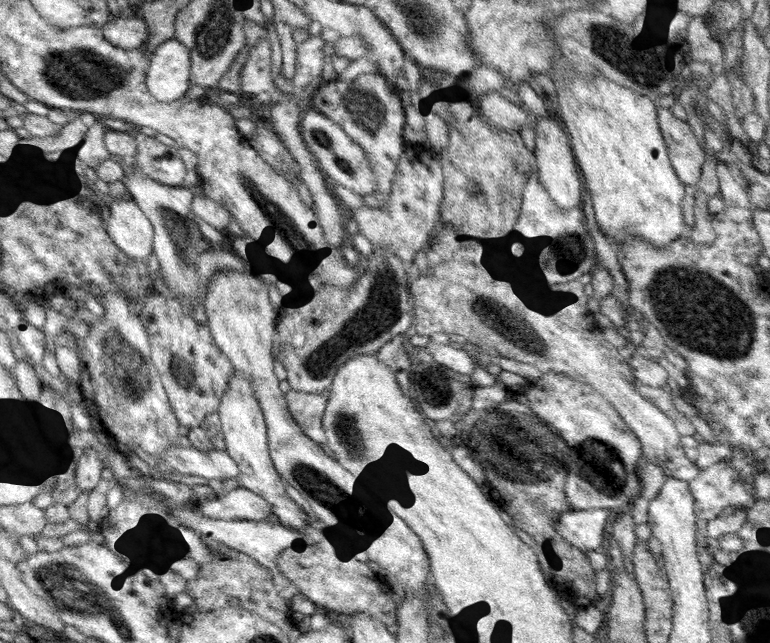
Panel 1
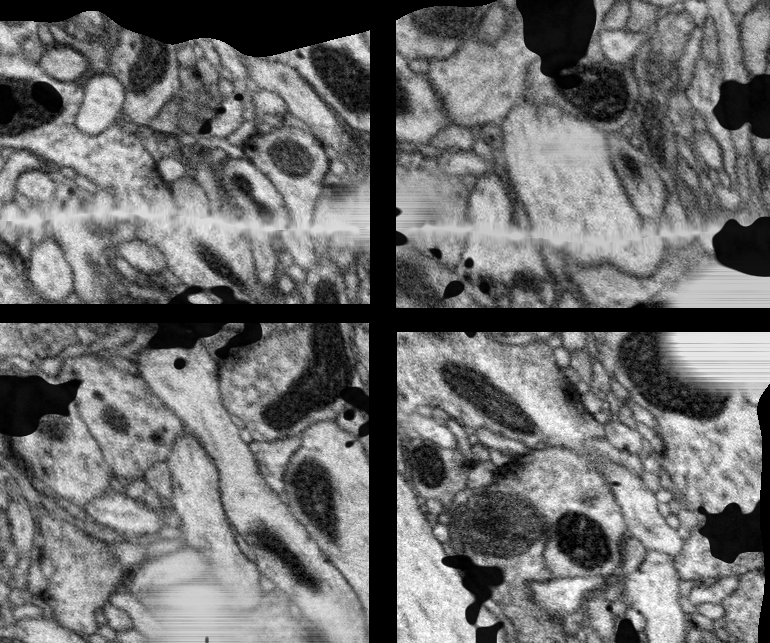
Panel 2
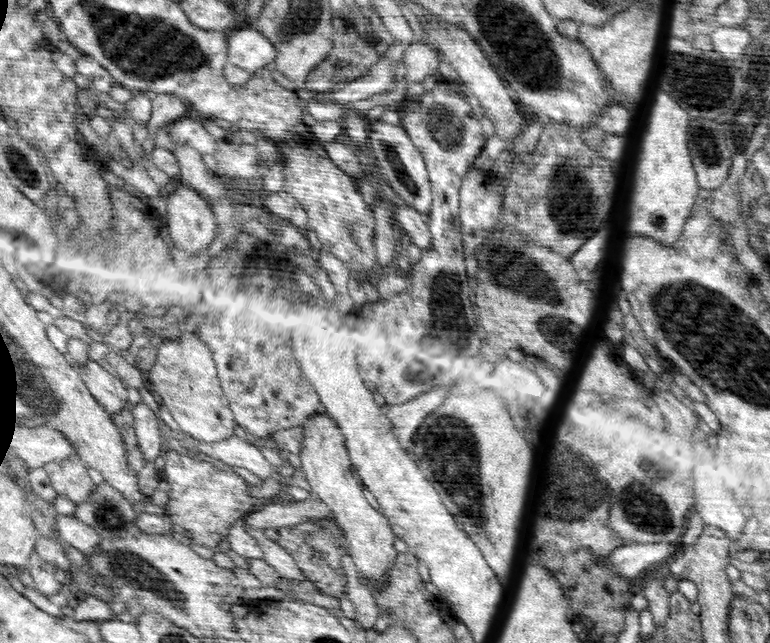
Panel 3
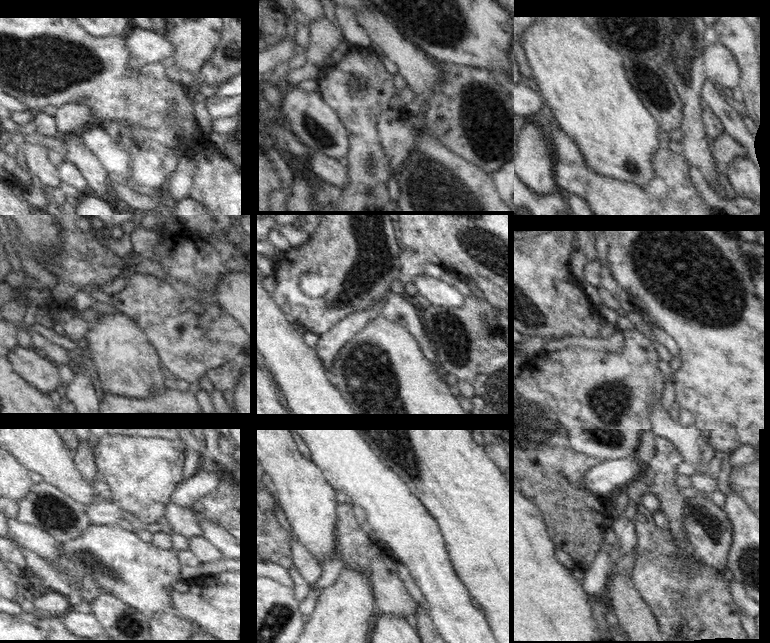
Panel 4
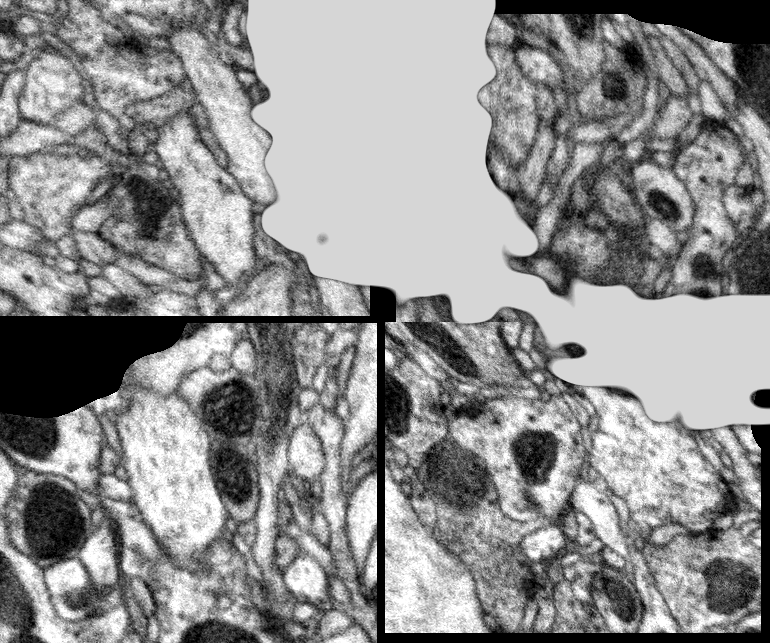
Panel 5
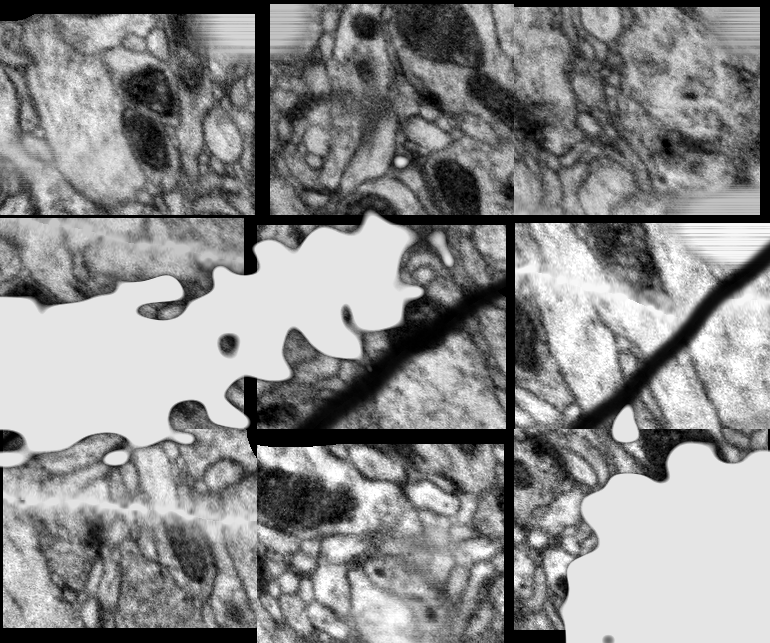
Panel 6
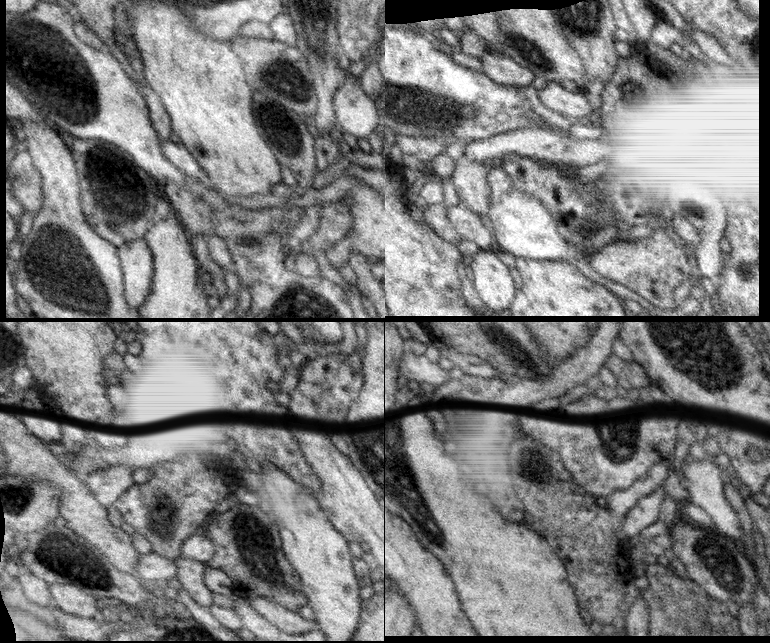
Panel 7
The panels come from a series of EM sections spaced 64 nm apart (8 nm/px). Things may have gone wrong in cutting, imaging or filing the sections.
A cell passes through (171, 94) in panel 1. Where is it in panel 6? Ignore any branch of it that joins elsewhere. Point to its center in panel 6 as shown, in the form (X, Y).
(426, 496)

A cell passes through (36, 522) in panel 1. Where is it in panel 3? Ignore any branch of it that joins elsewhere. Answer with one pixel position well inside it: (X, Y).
(70, 479)

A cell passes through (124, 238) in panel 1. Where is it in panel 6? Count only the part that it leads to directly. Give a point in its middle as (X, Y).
(601, 16)

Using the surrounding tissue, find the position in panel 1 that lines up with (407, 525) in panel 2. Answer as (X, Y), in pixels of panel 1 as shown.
(422, 453)

